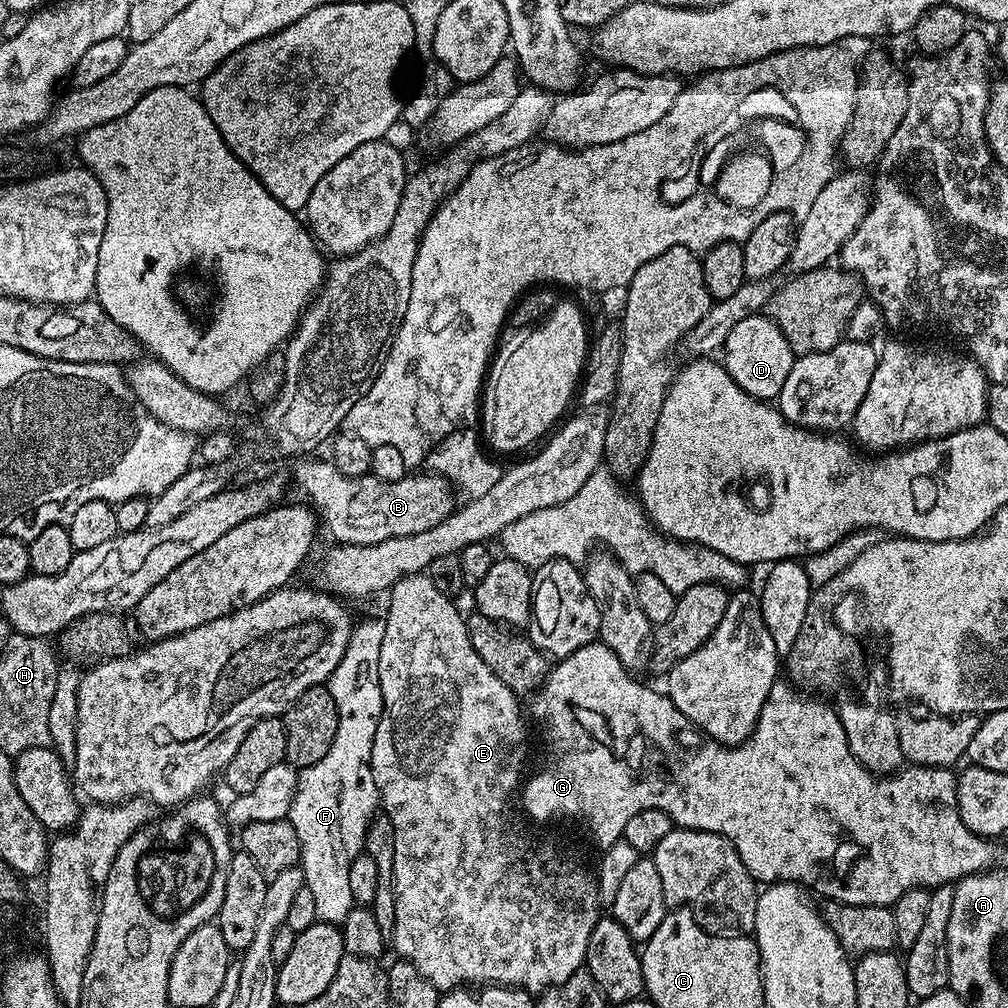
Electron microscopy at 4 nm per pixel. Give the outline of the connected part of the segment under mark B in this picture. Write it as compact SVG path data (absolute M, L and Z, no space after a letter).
M304 458L300 465L296 468L296 484L304 491L303 499L310 502L314 509L319 523L328 527L328 532L333 537L331 538L338 544L373 544L374 542L386 542L386 538L400 538L409 536L410 534L422 534L422 530L430 530L434 526L438 526L438 522L442 522L454 511L454 503L452 504L452 492L454 493L453 485L444 476L435 474L427 474L428 476L416 476L420 474L409 474L402 477L398 482L382 482L377 476L365 474L363 476L347 476L342 474L342 470L338 470L333 466L331 459L312 460L316 458Z

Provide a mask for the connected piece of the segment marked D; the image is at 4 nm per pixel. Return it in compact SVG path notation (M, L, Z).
M767 314L742 318L742 322L738 322L730 334L726 334L722 349L722 363L730 378L734 378L734 382L738 382L746 394L765 402L775 401L779 397L796 357L797 353L792 351L790 342L786 342L782 330Z

